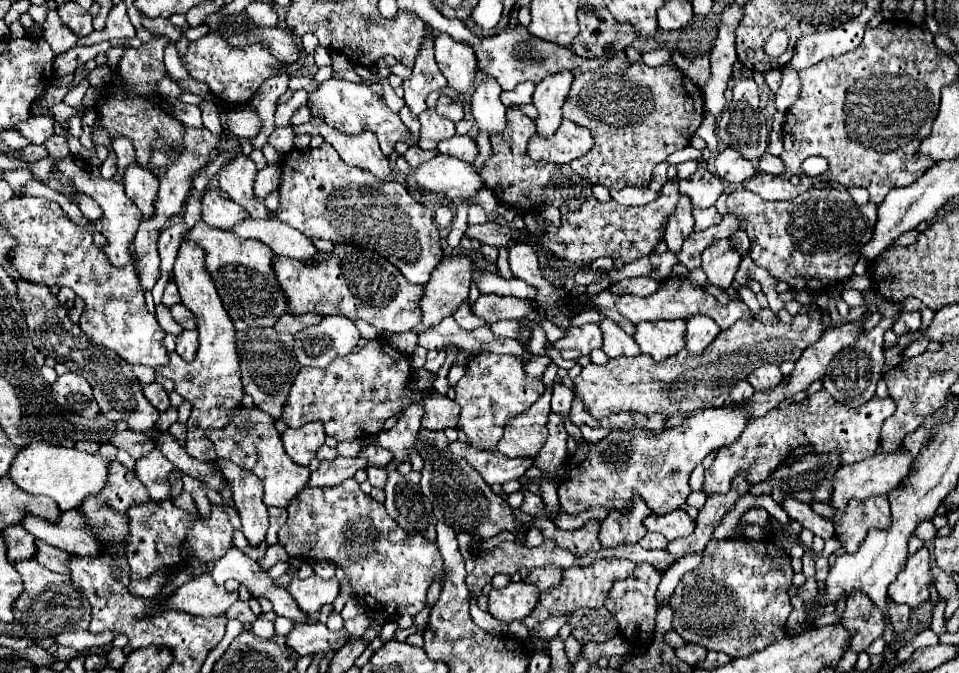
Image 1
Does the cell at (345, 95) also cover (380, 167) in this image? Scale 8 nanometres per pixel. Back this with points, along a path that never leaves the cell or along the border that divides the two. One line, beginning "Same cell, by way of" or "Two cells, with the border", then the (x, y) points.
Two cells, with the border (330, 127), (334, 127), (349, 135), (358, 135), (364, 130), (372, 131), (378, 137), (381, 151), (388, 156)

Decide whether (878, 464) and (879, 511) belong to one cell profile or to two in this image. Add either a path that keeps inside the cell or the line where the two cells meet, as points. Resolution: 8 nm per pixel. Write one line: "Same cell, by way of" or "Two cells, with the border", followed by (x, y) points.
Two cells, with the border (830, 502), (833, 504), (833, 507), (836, 507), (836, 510), (845, 510), (847, 503), (854, 498), (863, 500), (876, 497), (877, 495), (888, 494)

